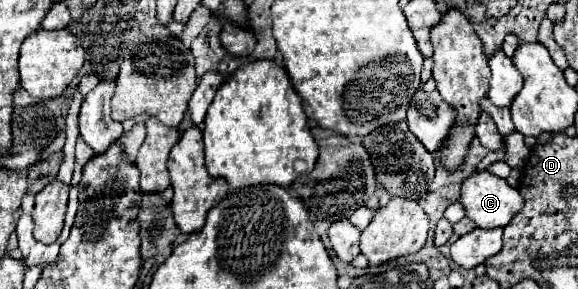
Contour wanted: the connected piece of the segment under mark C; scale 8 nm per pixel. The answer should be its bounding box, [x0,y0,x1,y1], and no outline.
[459,171,523,229]

